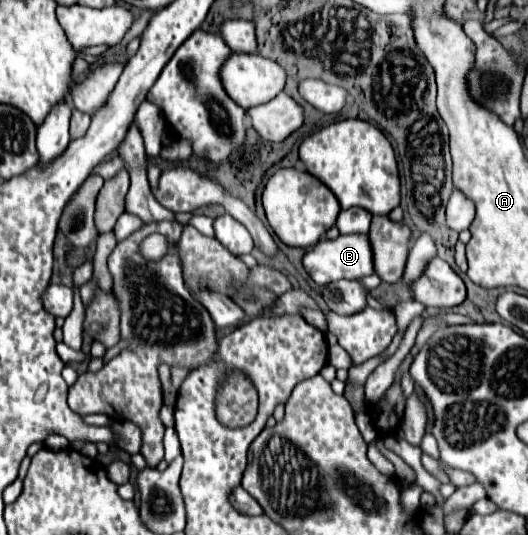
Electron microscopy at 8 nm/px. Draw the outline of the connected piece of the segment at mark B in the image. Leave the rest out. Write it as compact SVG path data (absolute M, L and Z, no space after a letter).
M350 234L350 236L338 236L336 240L320 240L310 252L304 254L302 264L304 264L304 270L310 274L310 278L318 286L326 286L342 278L360 280L364 276L374 274L372 248L370 248L370 240L366 234Z

